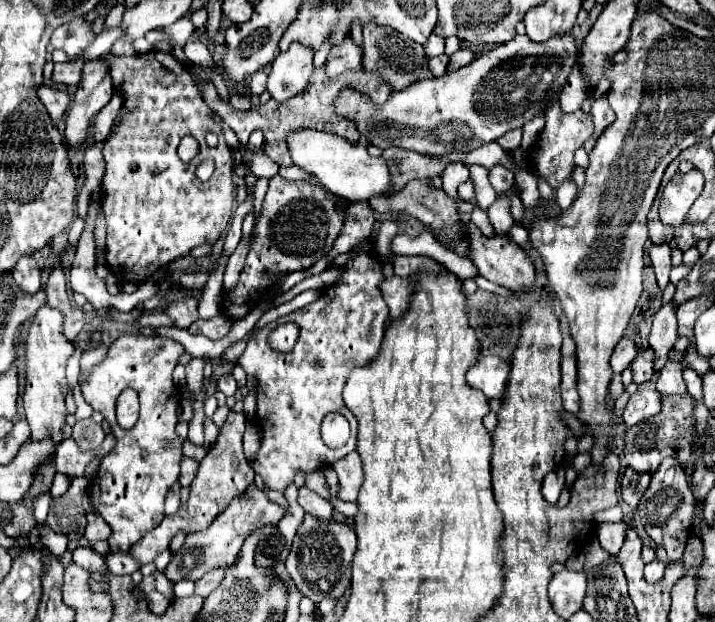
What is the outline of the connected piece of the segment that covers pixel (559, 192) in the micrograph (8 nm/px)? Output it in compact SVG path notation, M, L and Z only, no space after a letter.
M573 180L565 181L556 190L556 201L558 205L563 209L568 209L573 203L575 196L577 194L578 187Z

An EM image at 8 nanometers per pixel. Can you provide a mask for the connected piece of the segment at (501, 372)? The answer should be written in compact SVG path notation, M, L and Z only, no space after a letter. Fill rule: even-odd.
M489 355L479 357L471 369L467 369L467 383L473 385L473 389L483 391L489 399L501 399L507 383L507 361Z

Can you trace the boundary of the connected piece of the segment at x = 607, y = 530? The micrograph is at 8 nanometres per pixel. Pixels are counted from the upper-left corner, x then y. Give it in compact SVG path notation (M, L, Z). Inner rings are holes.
M603 523L603 531L597 531L597 537L599 537L599 543L601 547L611 553L611 555L617 555L621 545L623 545L623 539L625 539L625 527L627 523Z

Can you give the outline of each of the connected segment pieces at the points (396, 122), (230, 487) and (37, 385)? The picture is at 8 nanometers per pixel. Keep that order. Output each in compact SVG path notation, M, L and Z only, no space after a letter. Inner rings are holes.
M557 33L555 37L543 43L535 43L527 35L515 35L511 41L491 49L489 53L481 55L479 59L471 61L469 65L461 67L451 75L423 79L403 91L397 91L381 107L373 105L367 97L363 97L355 89L343 89L335 101L335 111L343 117L353 119L359 131L363 133L363 139L369 145L377 145L381 149L395 145L401 149L413 149L417 153L427 155L447 155L453 151L467 153L481 147L483 143L499 139L509 129L523 127L537 113L541 113L547 107L547 103L551 105L551 101L557 101L561 87L567 83L567 77L577 65L577 57L579 57L579 45L573 33Z
M229 413L225 425L219 429L219 437L227 437L227 449L229 449L229 453L207 453L203 457L203 461L199 463L199 471L197 471L197 475L195 475L195 479L191 483L191 493L189 493L187 503L181 505L177 513L165 515L165 519L161 521L161 525L157 525L151 533L147 533L137 545L133 545L131 555L139 561L139 565L153 563L153 559L161 551L165 551L169 547L171 539L179 531L183 531L183 533L195 533L199 529L207 529L207 525L211 525L211 521L219 513L223 513L223 509L227 509L227 505L235 497L241 497L243 491L247 491L247 487L253 485L255 473L247 465L245 455L241 453L243 431L245 431L245 415L243 413Z
M43 305L25 339L25 367L27 367L27 377L25 377L25 391L23 391L23 407L25 407L25 417L31 427L31 437L35 441L43 437L53 437L55 445L63 439L61 425L65 423L65 397L67 397L67 381L65 381L65 365L67 359L75 353L77 345L73 341L67 341L63 337L63 313L59 309L51 309L49 305Z

